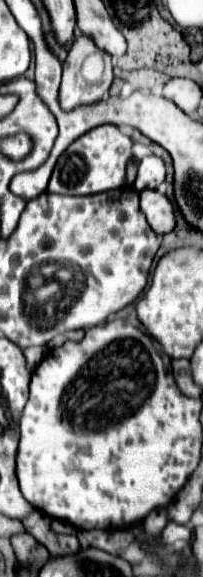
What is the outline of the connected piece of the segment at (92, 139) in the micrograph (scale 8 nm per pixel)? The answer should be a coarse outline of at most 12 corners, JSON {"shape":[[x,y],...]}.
{"shape":[[99,125],[59,157],[47,193],[125,185],[133,141]]}

